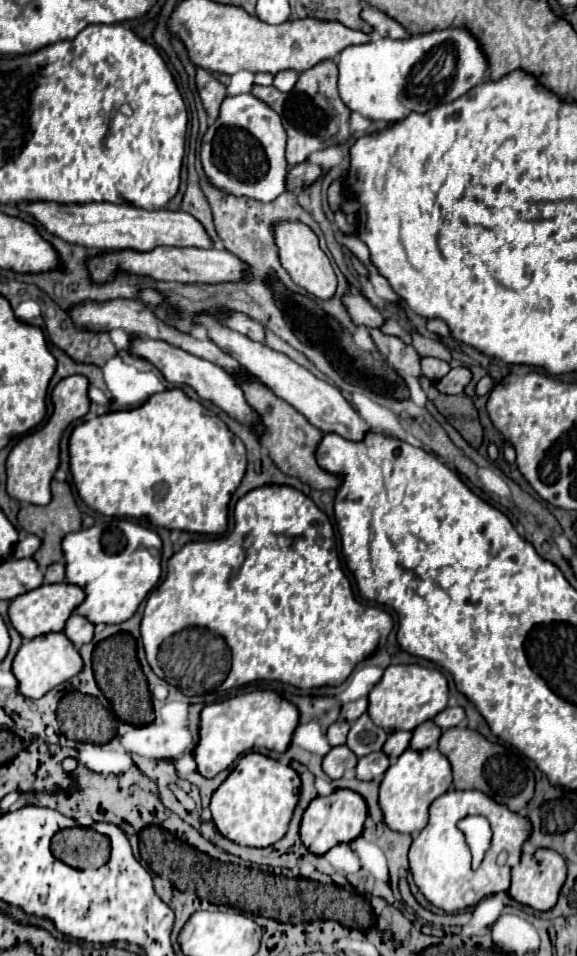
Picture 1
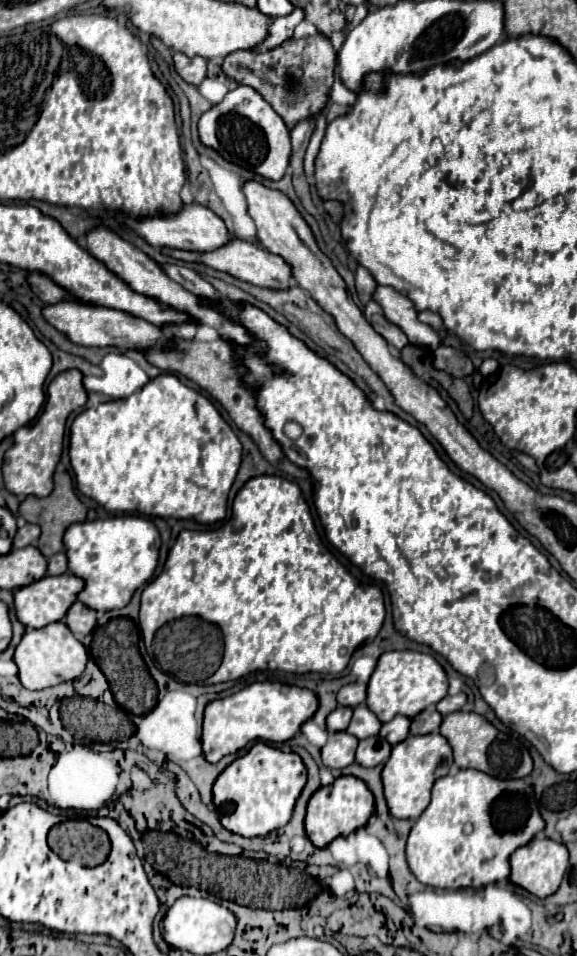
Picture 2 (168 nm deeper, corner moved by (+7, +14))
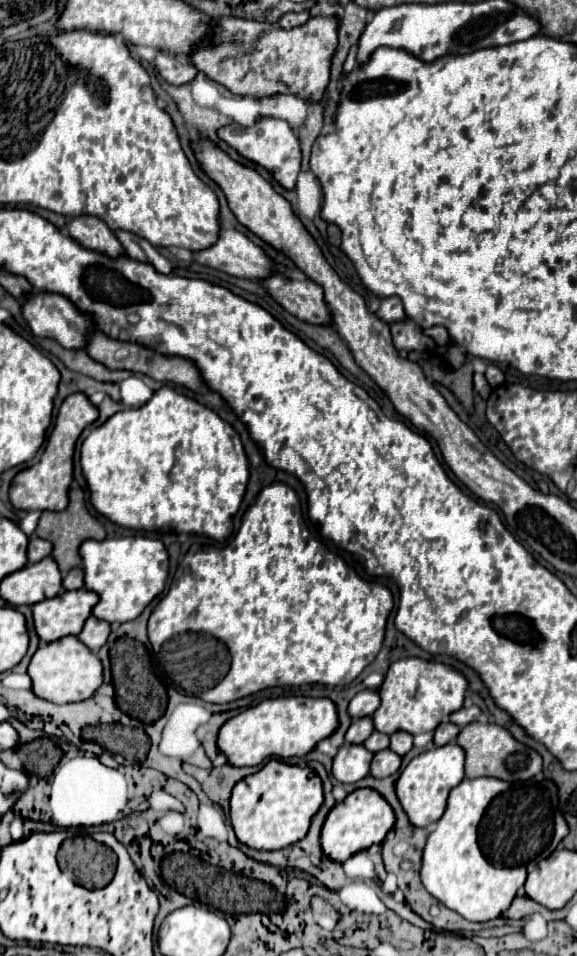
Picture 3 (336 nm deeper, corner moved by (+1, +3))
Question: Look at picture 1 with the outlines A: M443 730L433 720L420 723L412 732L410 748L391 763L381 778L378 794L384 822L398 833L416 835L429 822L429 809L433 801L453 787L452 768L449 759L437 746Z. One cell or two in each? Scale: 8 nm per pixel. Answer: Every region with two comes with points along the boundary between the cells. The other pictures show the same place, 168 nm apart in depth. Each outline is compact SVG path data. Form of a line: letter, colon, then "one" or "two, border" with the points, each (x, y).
A: two, border (436, 745), (419, 750), (409, 748)

